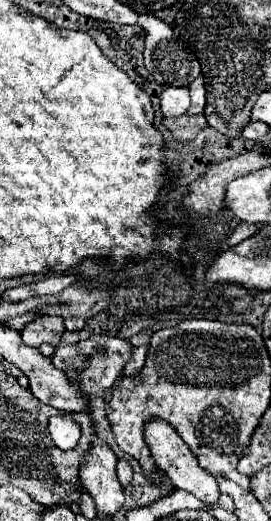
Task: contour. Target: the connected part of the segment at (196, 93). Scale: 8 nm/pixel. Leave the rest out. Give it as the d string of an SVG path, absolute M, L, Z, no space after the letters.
M202 74L195 79L195 82L189 84L189 94L191 104L185 114L187 116L195 116L197 110L203 110L205 108L205 82Z

